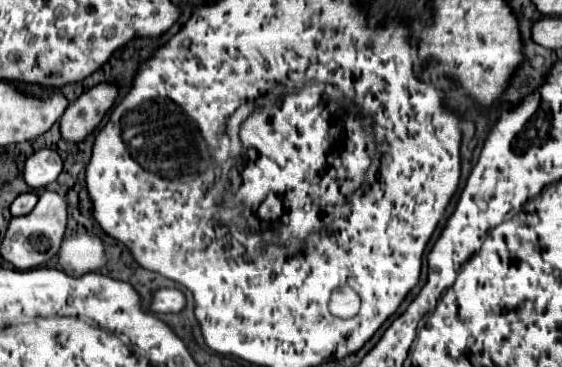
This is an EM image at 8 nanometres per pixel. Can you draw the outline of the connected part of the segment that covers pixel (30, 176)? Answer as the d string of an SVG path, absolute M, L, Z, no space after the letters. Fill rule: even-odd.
M52 149L32 153L24 163L24 181L32 189L42 189L58 179L62 173L62 159Z

